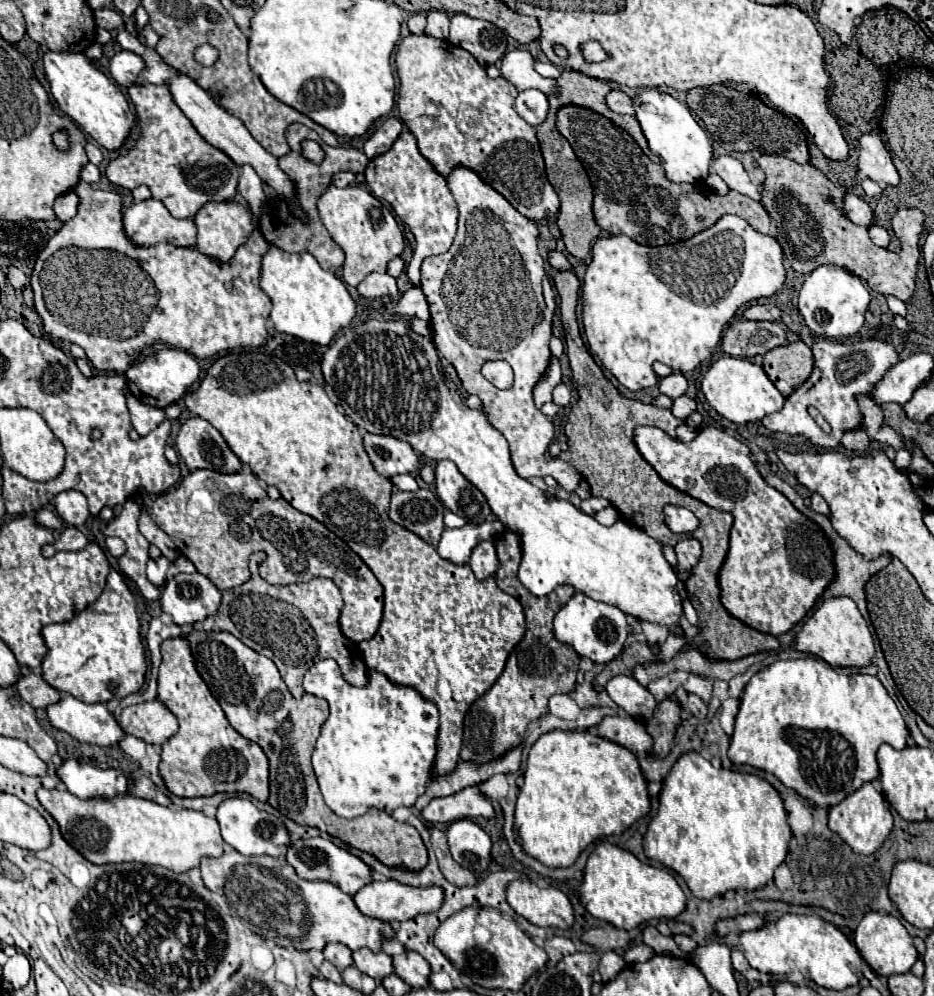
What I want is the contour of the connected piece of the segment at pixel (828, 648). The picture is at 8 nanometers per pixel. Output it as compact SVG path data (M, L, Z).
M835 597L819 605L807 619L795 645L797 651L811 653L827 661L831 667L867 667L875 661L875 641L859 607L849 597Z

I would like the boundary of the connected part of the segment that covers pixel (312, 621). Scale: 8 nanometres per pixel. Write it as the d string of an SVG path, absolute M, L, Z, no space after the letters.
M265 553L251 555L251 579L235 589L223 591L219 613L215 617L207 617L207 621L203 621L203 629L227 631L253 651L269 657L277 665L285 685L295 699L303 697L301 681L305 671L321 659L335 659L347 683L365 687L367 665L361 659L361 651L341 633L339 627L343 599L337 585L327 577L313 577L305 583L299 583L299 587L273 587L259 575L259 565L263 563L263 559Z

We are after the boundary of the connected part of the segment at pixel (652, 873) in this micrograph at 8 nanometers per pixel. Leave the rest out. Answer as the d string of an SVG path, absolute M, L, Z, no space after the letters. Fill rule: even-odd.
M601 841L585 865L581 903L595 919L603 919L619 929L631 931L651 919L675 919L685 909L687 899L671 873L645 865L633 853Z

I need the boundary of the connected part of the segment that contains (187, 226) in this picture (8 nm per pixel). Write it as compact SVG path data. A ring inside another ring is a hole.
M155 199L133 203L123 213L123 229L127 239L137 247L151 247L157 243L191 247L195 243L193 219L171 217L165 205Z

